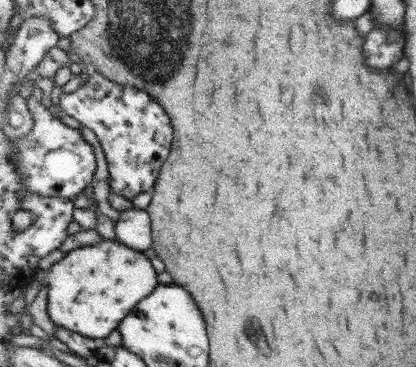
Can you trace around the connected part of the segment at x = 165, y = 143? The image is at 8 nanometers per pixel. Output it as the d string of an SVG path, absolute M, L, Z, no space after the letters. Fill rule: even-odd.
M97 71L78 90L62 94L60 106L97 135L109 165L113 193L133 200L143 191L156 189L175 135L173 121L161 101L143 89L121 85Z

